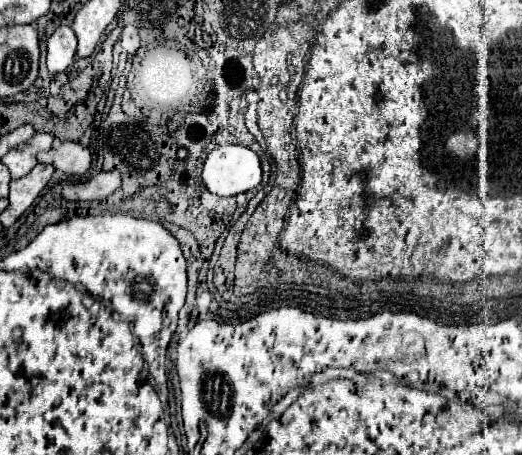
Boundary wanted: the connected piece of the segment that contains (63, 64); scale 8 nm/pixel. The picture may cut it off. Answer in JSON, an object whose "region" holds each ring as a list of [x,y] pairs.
{"region":[[[59,26],[47,40],[47,70],[51,76],[67,70],[75,60],[77,38],[69,26]]]}

